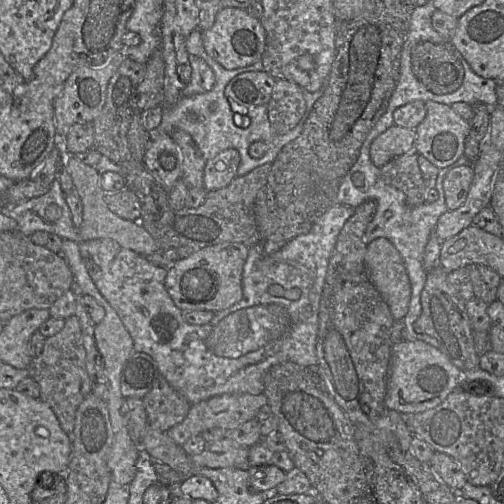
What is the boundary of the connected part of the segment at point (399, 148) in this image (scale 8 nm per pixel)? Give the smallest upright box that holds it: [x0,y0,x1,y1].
[370,124,416,168]

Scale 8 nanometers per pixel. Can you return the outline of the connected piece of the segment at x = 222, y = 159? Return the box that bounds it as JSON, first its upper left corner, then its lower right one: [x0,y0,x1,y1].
[204,149,240,192]

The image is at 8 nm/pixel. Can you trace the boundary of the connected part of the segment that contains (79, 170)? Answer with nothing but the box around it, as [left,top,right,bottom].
[65,156,160,256]

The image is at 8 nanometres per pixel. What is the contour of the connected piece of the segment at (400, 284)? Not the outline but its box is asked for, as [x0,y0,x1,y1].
[366,237,411,321]

